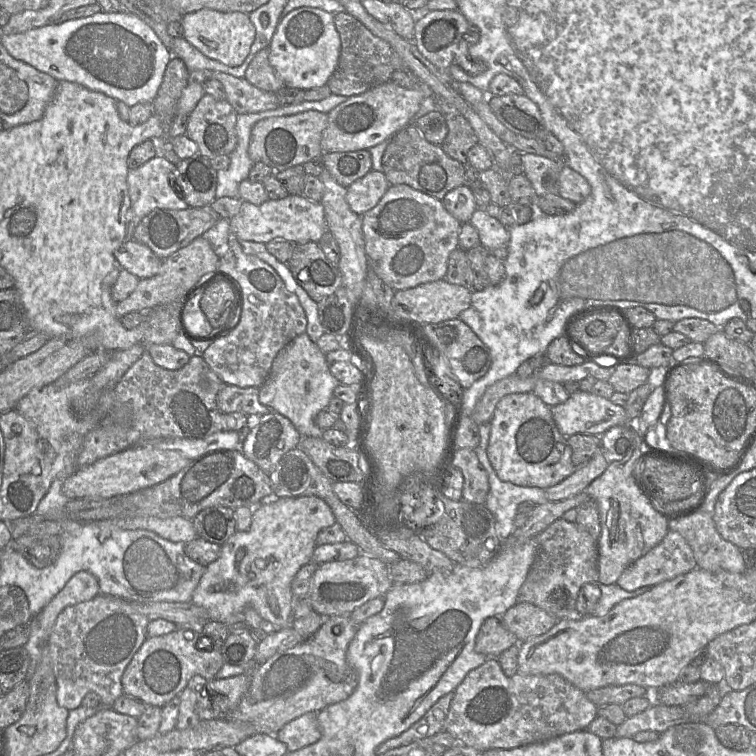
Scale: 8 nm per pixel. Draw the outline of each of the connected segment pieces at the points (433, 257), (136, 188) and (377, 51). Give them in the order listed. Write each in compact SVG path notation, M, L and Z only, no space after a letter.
M406 184L391 185L387 189L383 197L380 199L378 204L361 216L362 216L362 231L365 240L366 255L369 261L373 263L373 269L375 273L386 285L391 287L394 291L397 291L397 290L405 290L413 288L423 283L444 279L448 268L449 255L453 250L455 250L459 246L458 238L462 223L460 223L451 213L447 211L447 209L444 207L442 203L442 200L433 198Z
M156 155L137 169L129 169L127 183L131 211L141 220L155 209L183 210L187 203L179 198L170 185L176 166Z
M345 11L333 14L333 17L341 39L338 64L327 81L333 94L346 97L362 94L376 85L390 81L394 71L408 69L389 43L375 36L355 17Z

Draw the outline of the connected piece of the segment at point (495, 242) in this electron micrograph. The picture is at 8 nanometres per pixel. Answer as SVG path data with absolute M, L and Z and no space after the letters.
M477 208L469 222L477 229L480 244L488 250L508 246L509 229L499 219L488 215L483 208Z

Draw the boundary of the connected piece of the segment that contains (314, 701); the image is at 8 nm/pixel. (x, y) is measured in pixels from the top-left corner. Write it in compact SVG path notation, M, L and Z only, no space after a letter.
M348 615L325 618L321 627L310 637L303 639L294 647L276 653L252 670L250 684L239 705L226 718L251 723L257 733L276 734L286 723L307 713L347 699L358 684L358 675L347 662L346 650L357 632L357 626Z

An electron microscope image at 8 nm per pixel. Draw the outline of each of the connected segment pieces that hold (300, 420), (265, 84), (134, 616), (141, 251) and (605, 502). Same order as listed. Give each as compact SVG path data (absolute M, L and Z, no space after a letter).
M306 332L302 333L279 351L273 360L266 381L259 387L259 402L285 416L301 436L321 437L323 430L315 425L314 417L318 412L327 408L331 398L334 397L334 389L340 384L331 374L325 355L318 345L309 338Z
M269 47L260 50L249 63L244 78L255 87L276 93L285 84L269 62Z
M99 594L89 601L66 607L58 615L44 645L56 680L58 705L73 710L81 706L81 701L87 693L94 692L100 697L100 703L104 707L111 708L115 700L123 695L121 677L145 641L144 633L149 621L146 616L134 610L129 601L115 596Z
M134 239L125 241L114 253L116 260L139 279L152 278L157 275L162 266L162 259L146 245Z
M636 448L630 458L610 462L606 470L585 490L596 501L600 514L601 534L598 538L598 583L615 584L623 571L640 557L658 545L669 532L669 523L648 503L631 477L631 467L641 448Z

